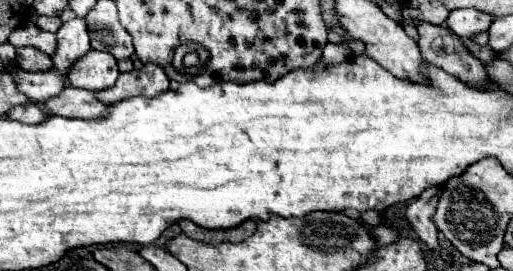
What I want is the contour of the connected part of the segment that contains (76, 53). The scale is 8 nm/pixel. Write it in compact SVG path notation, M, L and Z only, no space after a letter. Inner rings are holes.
M75 18L65 22L59 32L57 32L57 50L53 54L53 68L67 78L69 68L85 56L91 50L89 46L89 34L87 34L87 24L83 18Z

